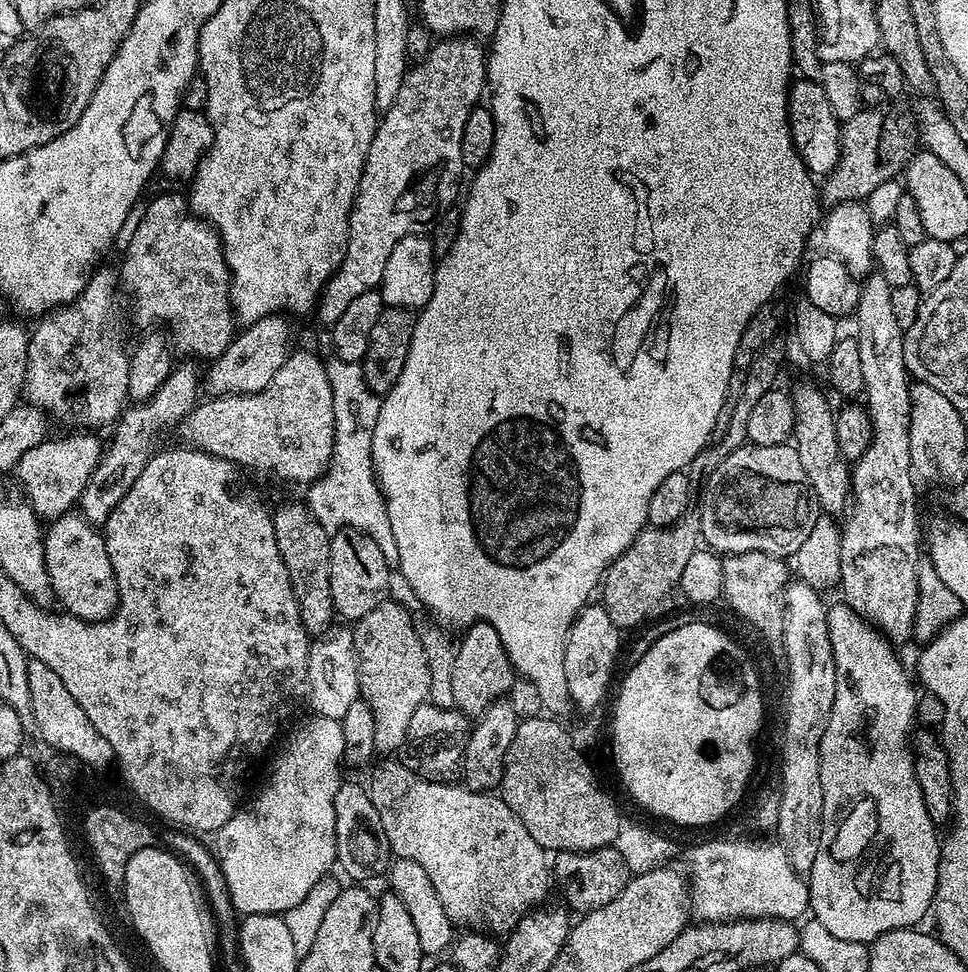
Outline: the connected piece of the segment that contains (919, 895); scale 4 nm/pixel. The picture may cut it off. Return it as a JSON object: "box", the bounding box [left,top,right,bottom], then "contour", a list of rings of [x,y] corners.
{"box":[806,602,942,945],"contour":[[[839,602],[840,604],[832,604],[828,609],[828,629],[830,630],[830,646],[834,650],[834,670],[836,671],[836,685],[834,686],[834,706],[830,710],[830,718],[826,730],[822,734],[822,742],[820,743],[820,769],[822,770],[822,838],[818,842],[818,858],[814,858],[814,866],[806,874],[808,882],[808,907],[811,915],[818,922],[822,922],[822,926],[826,926],[826,930],[830,930],[830,934],[835,934],[837,938],[846,938],[846,942],[858,942],[859,944],[871,945],[872,941],[879,938],[882,934],[886,934],[890,930],[898,930],[899,928],[914,928],[921,922],[920,919],[924,915],[929,915],[930,909],[933,907],[936,898],[936,883],[940,877],[940,858],[942,855],[942,836],[938,831],[938,826],[930,818],[930,814],[926,810],[926,806],[922,802],[922,788],[918,786],[918,778],[914,770],[914,762],[912,757],[914,755],[913,749],[910,747],[910,737],[914,732],[914,725],[916,724],[916,702],[918,699],[918,692],[912,689],[912,680],[908,677],[908,672],[904,669],[902,661],[896,657],[893,641],[889,640],[879,628],[873,626],[869,621],[865,620],[855,608],[849,608],[847,603]]]}

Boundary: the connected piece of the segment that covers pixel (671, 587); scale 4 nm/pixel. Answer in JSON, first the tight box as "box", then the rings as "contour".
{"box":[602,518,698,630],"contour":[[[685,518],[668,528],[648,526],[643,532],[639,532],[634,542],[630,542],[630,546],[604,574],[602,603],[606,614],[610,614],[610,622],[614,622],[614,626],[621,630],[639,629],[649,619],[647,616],[672,591],[677,591],[682,570],[697,548],[698,524],[695,519]]]}

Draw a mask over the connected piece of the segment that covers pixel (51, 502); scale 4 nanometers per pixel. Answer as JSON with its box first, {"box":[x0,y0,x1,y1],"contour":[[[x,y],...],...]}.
{"box":[14,434,105,522],"contour":[[[80,434],[84,436],[68,436],[65,440],[46,438],[37,448],[26,450],[15,466],[14,476],[20,479],[24,487],[26,502],[32,507],[37,517],[51,522],[59,516],[69,515],[77,507],[86,482],[90,482],[90,474],[100,461],[105,445],[100,444],[99,435]]]}

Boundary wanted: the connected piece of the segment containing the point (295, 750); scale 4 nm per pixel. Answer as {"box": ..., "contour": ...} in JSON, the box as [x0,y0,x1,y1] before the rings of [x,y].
{"box":[214,715,344,916],"contour":[[[313,715],[312,720],[308,720],[305,724],[300,724],[288,736],[288,741],[275,749],[276,757],[268,764],[268,773],[264,776],[264,781],[260,784],[260,789],[253,794],[252,800],[245,799],[237,808],[235,814],[230,818],[230,822],[226,822],[220,827],[219,832],[215,833],[214,853],[221,866],[222,874],[225,876],[226,886],[228,887],[229,897],[237,913],[244,916],[253,916],[254,914],[266,914],[267,916],[275,916],[289,912],[294,906],[298,906],[298,902],[302,902],[302,898],[306,898],[306,894],[310,892],[319,880],[325,879],[329,875],[328,872],[334,868],[336,864],[336,831],[334,830],[334,794],[338,794],[338,786],[342,783],[340,776],[340,768],[342,769],[342,761],[344,759],[344,747],[342,746],[342,726],[339,720],[334,718],[322,718]]]}

